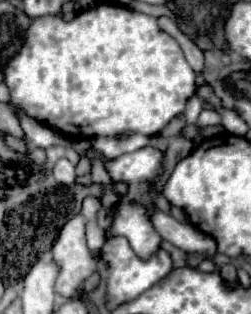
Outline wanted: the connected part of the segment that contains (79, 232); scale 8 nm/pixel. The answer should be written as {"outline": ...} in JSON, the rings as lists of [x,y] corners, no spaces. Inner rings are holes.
{"outline":[[[75,214],[61,228],[51,256],[61,266],[55,282],[55,292],[71,298],[79,290],[79,286],[97,270],[95,260],[85,244],[85,220],[81,214]]]}

